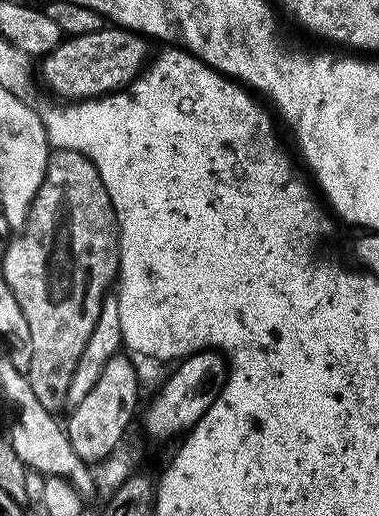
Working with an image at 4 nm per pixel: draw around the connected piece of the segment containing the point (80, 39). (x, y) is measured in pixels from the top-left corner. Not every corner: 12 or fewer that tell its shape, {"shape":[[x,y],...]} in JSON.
{"shape":[[120,27],[65,37],[41,77],[66,102],[124,90],[150,42]]}

